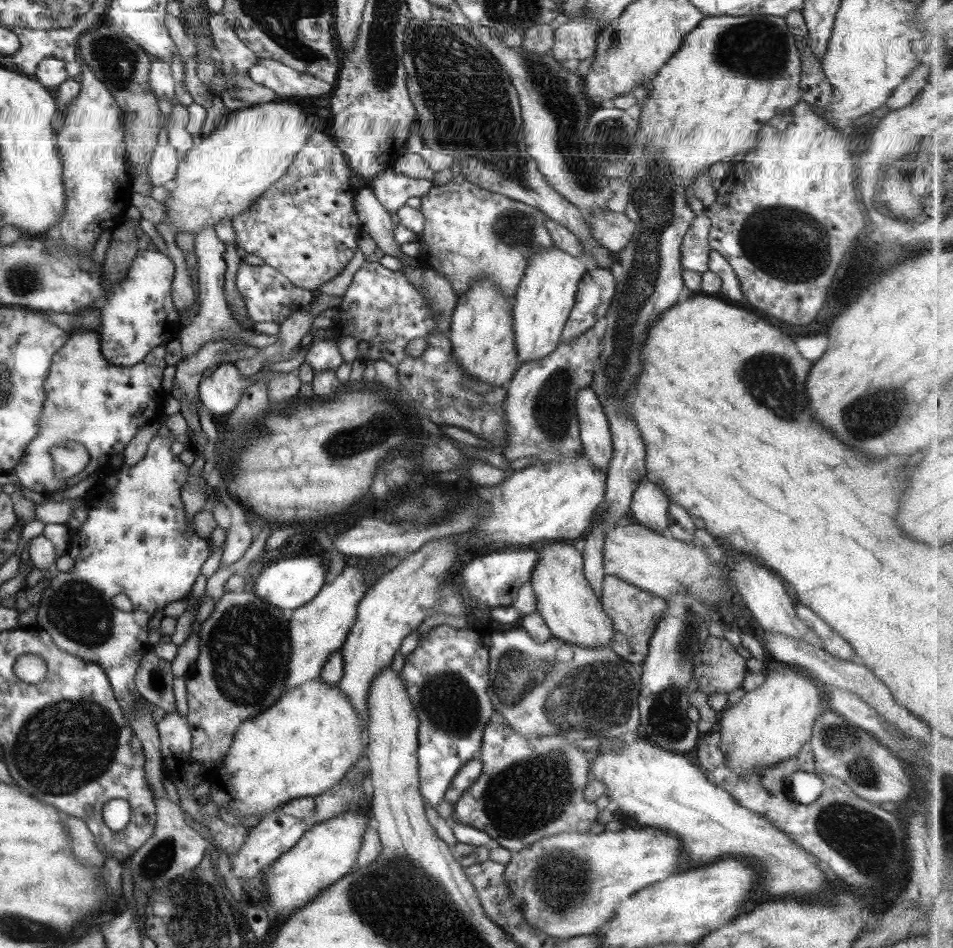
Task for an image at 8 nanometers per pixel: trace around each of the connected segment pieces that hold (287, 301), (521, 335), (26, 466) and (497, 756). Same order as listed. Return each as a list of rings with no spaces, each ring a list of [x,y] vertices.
[[[241,261],[236,274],[237,291],[245,302],[247,316],[255,324],[257,322],[276,322],[281,325],[296,309],[310,304],[316,298],[311,290],[298,288],[288,281],[275,268],[268,265],[246,265]]]
[[[558,247],[538,250],[529,258],[524,269],[524,277],[520,280],[513,298],[513,327],[520,364],[544,358],[560,344],[563,326],[576,302],[577,288],[587,272],[582,261],[583,258],[572,256]]]
[[[88,331],[88,332],[71,332],[71,335],[69,335],[68,340],[64,343],[64,346],[62,348],[59,348],[52,357],[51,360],[51,367],[48,372],[48,378],[45,380],[44,383],[44,390],[45,390],[45,399],[43,402],[43,407],[40,413],[40,422],[38,422],[39,429],[38,434],[30,440],[30,442],[27,444],[26,450],[24,451],[24,456],[19,460],[19,464],[16,465],[16,474],[20,480],[20,484],[24,488],[28,488],[28,490],[34,490],[34,492],[40,492],[40,494],[51,497],[56,490],[59,490],[61,488],[59,483],[54,483],[54,472],[53,470],[53,458],[51,455],[51,451],[53,450],[54,446],[62,445],[65,441],[76,441],[80,444],[84,445],[84,448],[90,453],[91,459],[88,463],[88,466],[82,470],[82,472],[79,472],[78,474],[75,474],[74,476],[71,476],[68,480],[65,482],[65,486],[71,487],[75,484],[78,484],[81,480],[84,480],[88,478],[89,476],[93,474],[97,474],[101,468],[106,465],[112,456],[114,454],[120,454],[120,452],[123,452],[125,449],[125,446],[134,438],[134,435],[136,434],[136,431],[144,425],[148,424],[154,424],[154,422],[160,422],[162,418],[164,417],[162,414],[162,406],[164,400],[168,398],[170,395],[169,392],[165,391],[162,388],[161,382],[162,382],[162,372],[164,372],[164,368],[168,366],[166,363],[166,360],[164,357],[166,356],[166,349],[165,345],[160,345],[154,348],[154,350],[151,350],[145,357],[142,362],[139,362],[138,364],[135,364],[134,366],[130,367],[123,367],[123,366],[114,366],[112,363],[108,362],[106,358],[104,358],[104,355],[101,353],[101,344],[100,344],[100,335],[96,331]]]
[[[494,711],[485,726],[478,757],[482,760],[482,774],[465,790],[465,797],[453,803],[451,820],[473,826],[486,832],[508,852],[519,851],[525,846],[563,832],[587,832],[596,822],[599,809],[596,803],[584,799],[586,784],[592,780],[591,755],[582,750],[575,740],[560,735],[522,737],[498,711]]]

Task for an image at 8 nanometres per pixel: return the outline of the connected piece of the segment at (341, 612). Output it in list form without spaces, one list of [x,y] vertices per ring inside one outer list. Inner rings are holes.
[[[356,559],[356,564],[348,564],[348,568],[344,568],[332,582],[325,583],[310,602],[300,606],[298,610],[294,609],[294,614],[290,616],[289,626],[289,669],[284,679],[286,691],[321,676],[328,658],[344,647],[344,642],[356,623],[360,601],[368,589],[364,581],[364,562],[361,563],[359,559]]]

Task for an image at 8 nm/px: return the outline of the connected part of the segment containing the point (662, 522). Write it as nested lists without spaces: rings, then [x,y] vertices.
[[[645,478],[634,491],[629,512],[634,520],[658,534],[668,534],[669,499],[662,488],[649,478]]]

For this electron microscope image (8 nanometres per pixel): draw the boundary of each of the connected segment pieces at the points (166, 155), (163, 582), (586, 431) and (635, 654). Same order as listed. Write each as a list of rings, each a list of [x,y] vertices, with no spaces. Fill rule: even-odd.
[[[157,144],[152,152],[152,162],[148,162],[148,180],[153,186],[167,186],[173,184],[178,171],[180,155],[170,144]]]
[[[169,433],[168,436],[162,436],[157,434],[152,438],[148,445],[146,454],[138,461],[129,467],[120,467],[116,470],[116,473],[105,475],[105,479],[102,479],[98,484],[94,485],[85,494],[85,502],[88,511],[88,517],[86,521],[75,529],[70,529],[70,544],[67,550],[68,556],[74,560],[75,567],[68,572],[58,571],[57,569],[50,572],[50,585],[44,589],[43,598],[38,604],[37,611],[37,623],[36,627],[43,629],[54,641],[54,645],[58,649],[80,657],[84,661],[95,663],[100,666],[102,670],[107,674],[108,680],[111,684],[111,688],[114,692],[114,697],[118,701],[120,708],[124,714],[133,712],[133,708],[139,706],[139,702],[143,702],[143,697],[140,696],[138,690],[136,690],[135,676],[140,666],[140,660],[150,652],[152,652],[152,646],[149,642],[149,621],[154,617],[154,614],[158,611],[162,611],[170,602],[176,602],[176,600],[183,600],[189,597],[191,594],[192,586],[196,582],[196,578],[201,574],[202,565],[212,552],[210,541],[208,539],[202,539],[198,537],[197,533],[190,531],[186,533],[186,515],[185,508],[181,501],[181,490],[189,477],[189,467],[182,466],[178,455],[174,455],[170,446],[172,446],[174,440],[174,433]],[[118,594],[126,594],[133,604],[133,610],[126,612],[118,609],[113,603],[114,596]]]
[[[590,386],[578,391],[575,399],[583,452],[594,467],[607,472],[613,451],[608,417]]]
[[[605,575],[603,591],[601,594],[603,611],[614,624],[614,638],[609,648],[614,650],[624,661],[634,665],[643,665],[650,646],[650,638],[667,609],[667,601],[648,591],[640,590],[640,587],[632,583],[620,580],[620,578]]]

